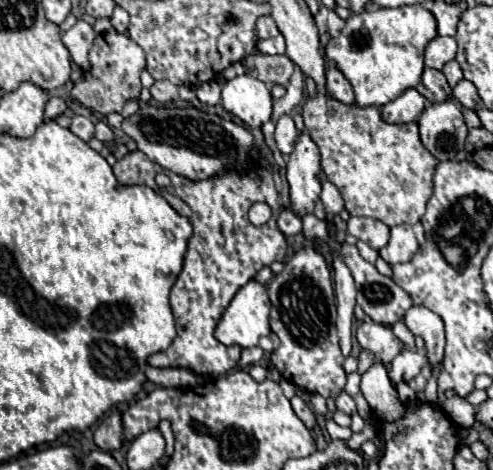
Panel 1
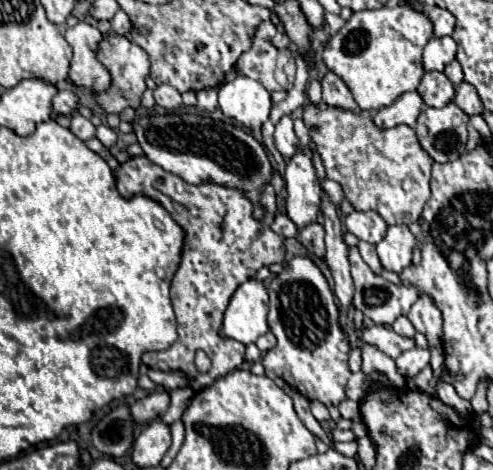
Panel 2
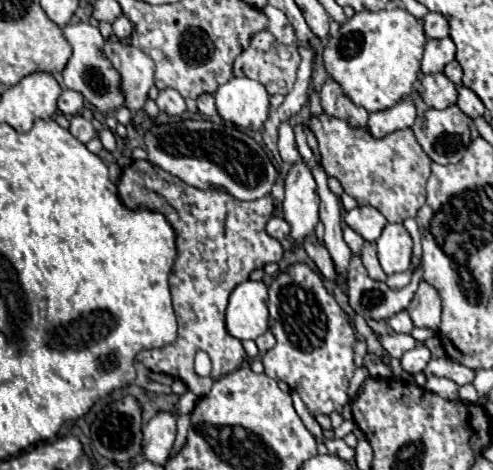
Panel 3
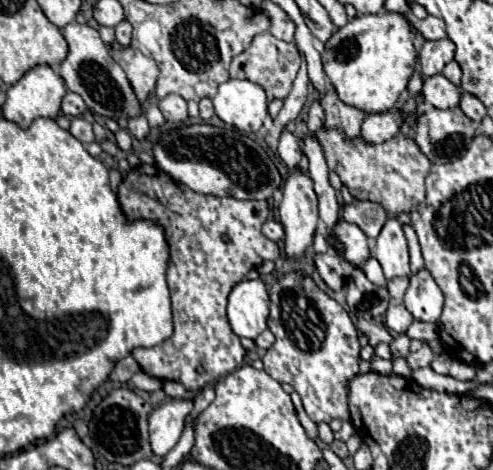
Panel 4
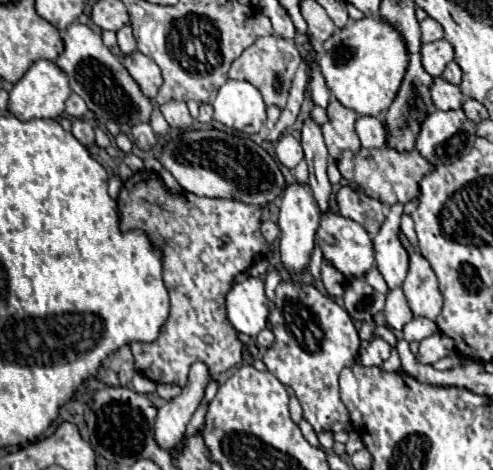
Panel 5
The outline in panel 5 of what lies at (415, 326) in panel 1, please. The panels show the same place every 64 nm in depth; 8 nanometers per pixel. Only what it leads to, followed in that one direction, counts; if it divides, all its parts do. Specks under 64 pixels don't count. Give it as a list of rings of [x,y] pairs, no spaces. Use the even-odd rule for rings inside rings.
[[[402,236],[402,242],[410,254],[410,270],[402,284],[408,306],[414,312],[414,316],[436,320],[442,308],[442,296],[440,296],[436,274],[432,272],[426,258],[420,252],[416,252],[404,236]]]

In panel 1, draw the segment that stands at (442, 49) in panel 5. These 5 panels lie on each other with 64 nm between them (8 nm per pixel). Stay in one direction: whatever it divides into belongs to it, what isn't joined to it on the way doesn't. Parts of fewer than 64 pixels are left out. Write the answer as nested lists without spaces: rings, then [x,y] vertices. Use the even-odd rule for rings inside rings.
[[[436,36],[428,46],[426,46],[426,54],[424,54],[424,62],[428,68],[436,68],[442,70],[442,66],[450,60],[454,60],[456,56],[456,40],[450,36]]]

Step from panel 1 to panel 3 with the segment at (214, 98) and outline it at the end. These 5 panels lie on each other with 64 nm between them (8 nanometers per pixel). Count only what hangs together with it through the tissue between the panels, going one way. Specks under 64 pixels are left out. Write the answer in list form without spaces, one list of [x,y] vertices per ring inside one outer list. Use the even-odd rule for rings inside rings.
[[[212,94],[198,96],[198,110],[200,110],[200,114],[204,114],[204,116],[212,116],[212,114],[216,112],[216,106],[214,106],[214,96],[212,96]]]

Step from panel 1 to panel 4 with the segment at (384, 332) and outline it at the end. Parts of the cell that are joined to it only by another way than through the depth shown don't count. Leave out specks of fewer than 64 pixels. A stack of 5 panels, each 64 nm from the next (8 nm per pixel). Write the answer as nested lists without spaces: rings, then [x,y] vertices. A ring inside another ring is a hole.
[[[400,334],[400,336],[396,336],[396,338],[390,342],[390,352],[392,352],[392,356],[406,358],[408,348],[410,348],[410,338],[408,338],[406,334]]]

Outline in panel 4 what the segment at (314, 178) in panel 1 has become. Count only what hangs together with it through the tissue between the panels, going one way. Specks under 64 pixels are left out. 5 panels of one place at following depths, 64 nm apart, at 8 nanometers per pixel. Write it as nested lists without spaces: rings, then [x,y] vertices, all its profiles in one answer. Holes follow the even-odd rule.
[[[298,168],[288,176],[282,192],[280,222],[286,230],[286,254],[290,258],[302,258],[318,226],[318,200],[312,178]]]

